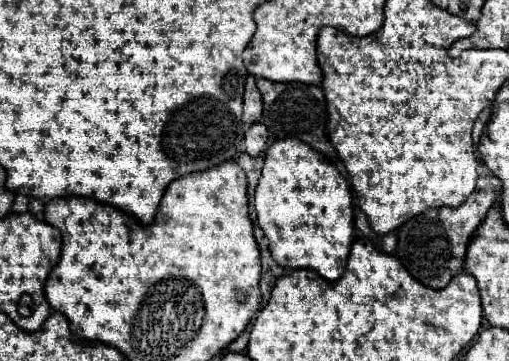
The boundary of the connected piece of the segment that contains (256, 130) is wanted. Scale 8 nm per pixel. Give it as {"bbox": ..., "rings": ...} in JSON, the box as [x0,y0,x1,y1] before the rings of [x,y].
{"bbox":[244,123,268,157],"rings":[[[254,123],[254,125],[246,131],[246,137],[244,137],[246,153],[252,155],[252,157],[260,155],[260,153],[266,149],[266,141],[268,141],[268,129],[266,129],[266,125]]]}

